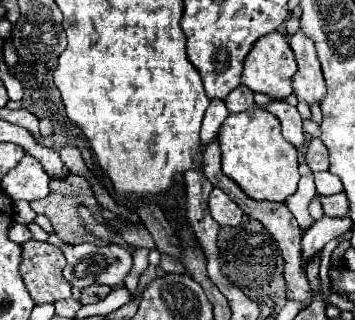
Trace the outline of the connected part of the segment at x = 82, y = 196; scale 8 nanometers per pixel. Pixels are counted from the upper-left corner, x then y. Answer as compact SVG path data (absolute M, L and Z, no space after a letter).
M70 173L70 177L66 177L66 179L52 179L52 181L50 181L50 195L48 195L46 199L42 199L42 201L32 201L30 207L32 207L36 213L42 213L42 215L46 215L46 217L50 219L56 235L58 235L64 243L98 243L98 245L102 245L102 239L92 237L92 235L82 227L82 223L80 223L80 219L78 219L78 213L76 213L76 205L78 205L78 203L88 205L88 209L96 215L96 219L102 221L100 211L98 211L98 201L94 199L94 193L92 193L90 183L88 183L84 177L78 177L78 175L72 175L72 173Z

